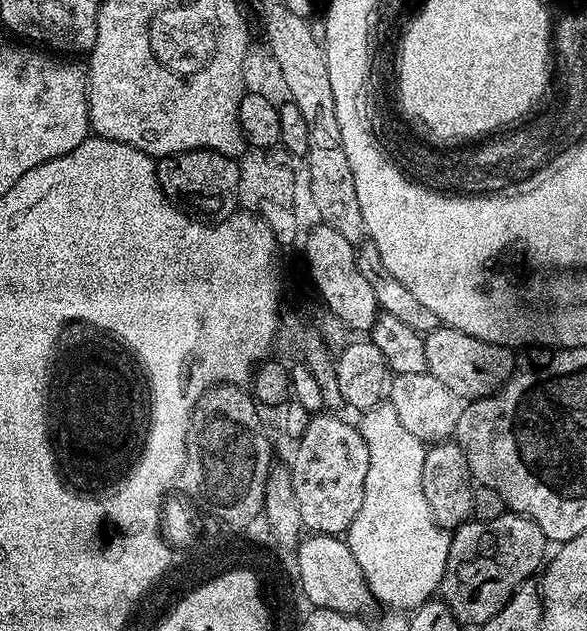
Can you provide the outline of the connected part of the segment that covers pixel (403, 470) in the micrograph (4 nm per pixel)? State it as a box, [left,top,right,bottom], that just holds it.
[345,401,451,613]

